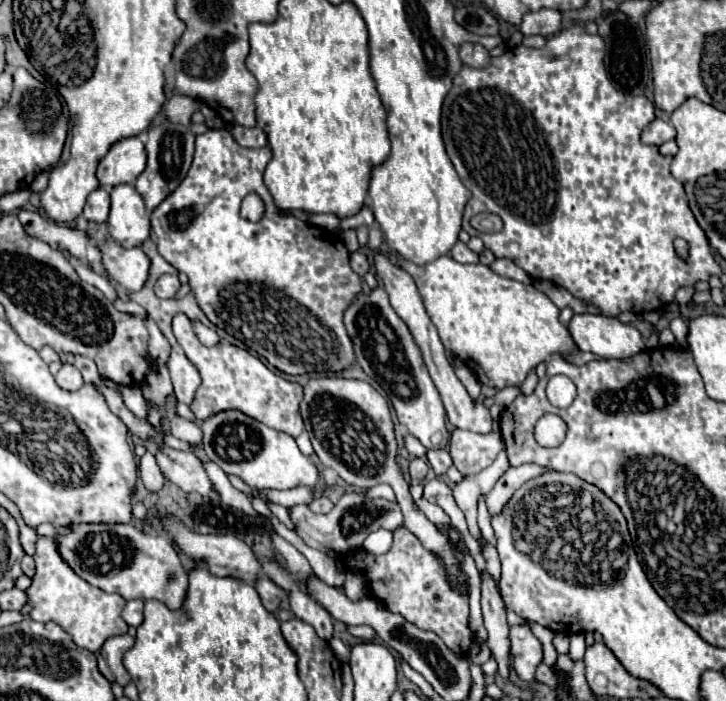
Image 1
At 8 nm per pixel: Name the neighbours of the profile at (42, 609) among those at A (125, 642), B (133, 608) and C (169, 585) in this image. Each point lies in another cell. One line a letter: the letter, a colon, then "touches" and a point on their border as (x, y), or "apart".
A: touches (109, 638)
B: touches (121, 615)
C: touches (83, 578)

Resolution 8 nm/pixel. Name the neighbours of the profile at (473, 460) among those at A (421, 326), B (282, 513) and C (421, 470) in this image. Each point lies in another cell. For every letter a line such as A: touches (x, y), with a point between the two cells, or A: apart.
A: touches (473, 432)
B: apart
C: apart

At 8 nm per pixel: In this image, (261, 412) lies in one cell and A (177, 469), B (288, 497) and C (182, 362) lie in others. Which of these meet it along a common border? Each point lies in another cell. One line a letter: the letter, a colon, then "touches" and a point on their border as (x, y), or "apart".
A: apart
B: apart
C: touches (199, 376)

